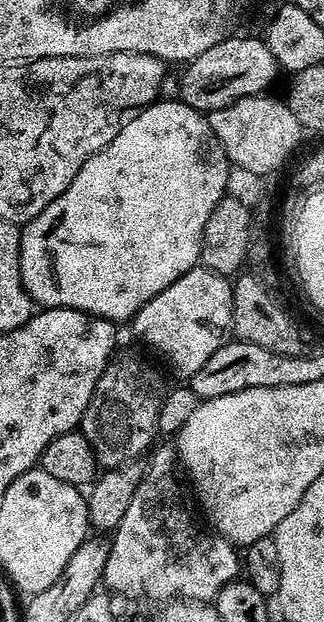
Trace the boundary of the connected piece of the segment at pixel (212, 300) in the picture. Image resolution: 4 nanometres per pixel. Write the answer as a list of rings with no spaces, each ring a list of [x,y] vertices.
[[[196,266],[186,272],[177,282],[173,282],[157,298],[145,302],[137,310],[137,314],[130,321],[129,327],[144,340],[151,348],[163,352],[163,356],[179,372],[190,374],[201,370],[209,358],[222,346],[228,343],[232,335],[231,323],[233,322],[233,298],[231,297],[232,281],[220,272],[214,272],[202,266]]]

